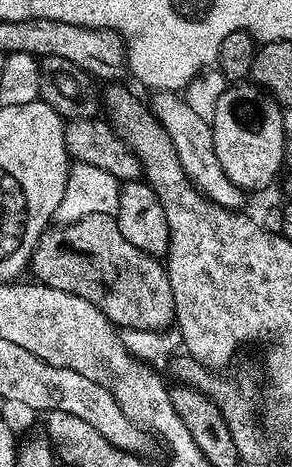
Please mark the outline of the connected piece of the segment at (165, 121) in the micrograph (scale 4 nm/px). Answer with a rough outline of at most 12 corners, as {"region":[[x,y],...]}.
{"region":[[155,90],[154,117],[209,202],[241,208],[244,192],[216,157],[211,120],[179,92]]}

